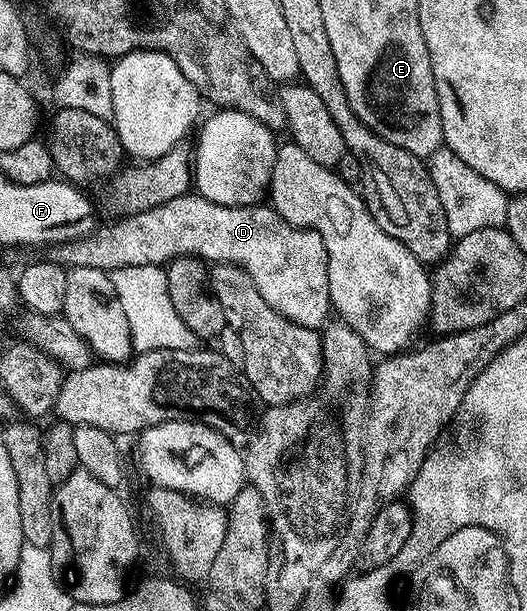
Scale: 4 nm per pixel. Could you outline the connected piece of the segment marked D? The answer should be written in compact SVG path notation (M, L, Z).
M188 190L182 196L153 206L144 212L115 219L119 220L105 225L104 228L103 225L96 227L91 235L83 236L80 240L56 244L50 249L49 259L68 269L100 268L102 272L110 274L116 268L125 266L149 266L150 264L166 266L179 256L198 256L204 262L236 264L238 268L244 268L249 278L253 278L253 286L261 290L261 298L265 298L265 302L269 302L273 310L297 322L297 326L319 330L328 323L332 315L327 251L325 242L321 242L321 234L317 234L312 228L298 228L285 222L285 218L281 218L281 214L277 214L270 206L264 206L262 203L249 206L221 206L217 202L209 202L209 198L200 196L194 190Z

